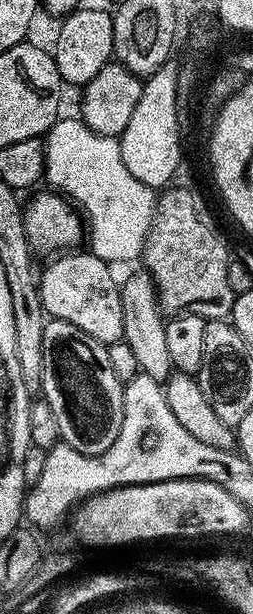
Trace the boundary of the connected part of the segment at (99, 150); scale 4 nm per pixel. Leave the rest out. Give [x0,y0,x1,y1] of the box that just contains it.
[44,116,155,263]

